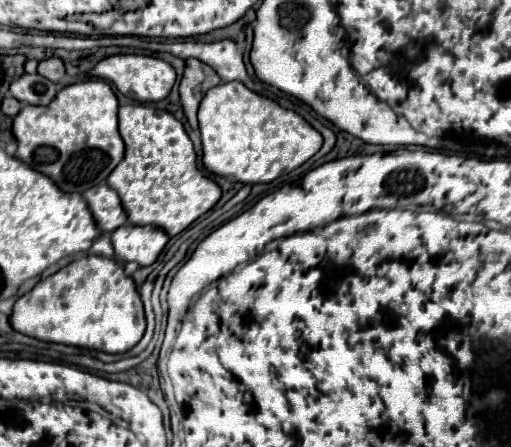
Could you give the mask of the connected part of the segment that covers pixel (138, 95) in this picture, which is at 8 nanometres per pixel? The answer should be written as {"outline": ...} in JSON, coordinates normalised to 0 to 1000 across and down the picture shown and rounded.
{"outline":[[[227,121],[227,125],[211,125],[200,139],[192,139],[176,157],[176,166],[223,183],[227,197],[243,215],[250,215],[250,219],[258,219],[266,228],[286,228],[286,233],[290,228],[321,224],[333,210],[333,201],[337,201],[337,192],[344,183],[344,161],[341,161],[341,152],[329,139],[321,139],[313,130],[297,130],[297,125],[274,125],[274,121]]]}

